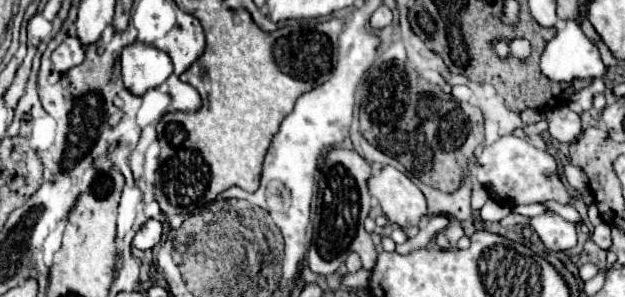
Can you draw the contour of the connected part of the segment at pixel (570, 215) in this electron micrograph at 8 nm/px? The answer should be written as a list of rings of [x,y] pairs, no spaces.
[[[547,201],[543,203],[544,206],[551,208],[556,213],[559,213],[563,219],[576,225],[580,222],[580,216],[578,211],[572,205],[562,205],[555,201]]]

